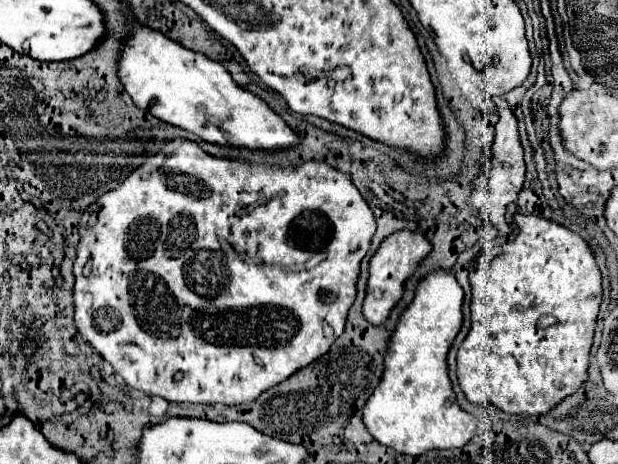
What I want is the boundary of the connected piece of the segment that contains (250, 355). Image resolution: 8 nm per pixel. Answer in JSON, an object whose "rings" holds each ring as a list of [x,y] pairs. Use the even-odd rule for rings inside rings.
{"rings":[[[170,139],[170,141],[164,141],[162,151],[158,151],[154,155],[144,155],[144,163],[138,169],[134,169],[116,189],[100,195],[94,205],[100,207],[96,211],[96,215],[90,215],[90,219],[86,221],[86,211],[84,211],[82,217],[80,217],[80,223],[78,223],[78,235],[80,235],[80,239],[78,239],[78,245],[76,245],[76,259],[74,259],[74,279],[76,279],[74,281],[74,321],[76,321],[76,327],[86,337],[86,341],[114,367],[114,371],[126,381],[126,385],[130,385],[130,387],[134,387],[138,391],[144,391],[146,395],[160,395],[166,401],[176,401],[176,403],[226,403],[226,405],[248,403],[248,401],[254,401],[262,391],[270,389],[272,385],[278,385],[280,381],[288,379],[292,373],[296,373],[298,369],[310,365],[322,353],[326,353],[330,349],[330,345],[336,341],[336,337],[342,335],[348,309],[352,307],[352,303],[356,299],[356,279],[358,279],[358,271],[360,271],[360,261],[366,255],[366,251],[370,247],[370,239],[372,239],[372,235],[376,231],[374,215],[370,215],[370,207],[368,207],[366,199],[360,195],[360,191],[356,189],[356,185],[352,183],[350,175],[344,173],[344,171],[334,169],[326,161],[312,159],[312,161],[306,161],[306,163],[300,163],[300,165],[288,165],[288,167],[282,167],[282,169],[280,167],[274,167],[274,165],[252,165],[252,163],[246,163],[246,161],[240,161],[240,159],[214,157],[214,155],[206,153],[196,141],[190,141],[190,139]],[[296,217],[302,217],[302,227],[304,225],[314,225],[314,221],[320,221],[320,249],[314,249],[314,247],[312,249],[310,247],[296,247],[296,245],[288,243],[286,231],[288,231],[288,225],[292,223],[292,219],[296,219]]]}

